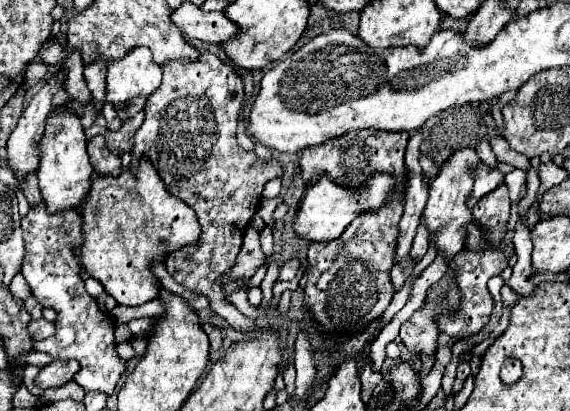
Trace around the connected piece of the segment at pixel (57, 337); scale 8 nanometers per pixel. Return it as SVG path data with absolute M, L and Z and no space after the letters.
M44 203L30 207L28 215L22 217L22 231L26 241L22 275L30 285L36 301L44 307L52 307L58 313L54 337L34 343L34 349L44 351L54 359L76 359L82 371L74 375L74 381L84 391L104 391L110 395L126 365L114 351L114 321L98 307L96 299L86 293L84 281L80 277L80 261L72 253L72 249L82 241L80 223L82 219L76 209L50 213Z

